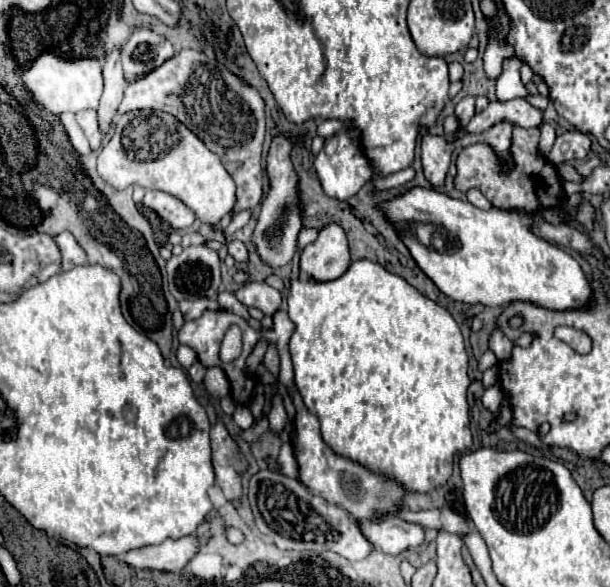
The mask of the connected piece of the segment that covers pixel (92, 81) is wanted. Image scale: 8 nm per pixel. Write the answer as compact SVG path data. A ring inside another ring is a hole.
M57 52L41 54L23 72L23 82L25 82L27 90L33 94L33 100L55 116L59 116L63 112L79 112L85 108L97 110L99 98L103 92L101 64L97 60L89 60L89 58L71 60L71 58L61 58Z

